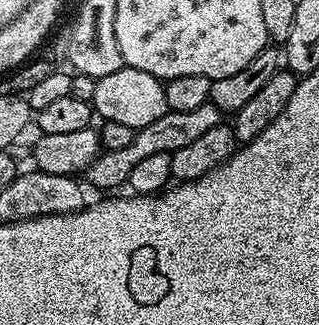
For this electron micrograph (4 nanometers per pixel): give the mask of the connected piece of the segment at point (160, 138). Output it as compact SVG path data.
M211 101L206 102L200 108L192 108L192 112L167 110L164 116L160 116L160 120L152 120L152 124L135 130L132 144L128 144L128 148L103 149L98 158L92 160L92 164L84 172L85 185L87 187L95 186L98 190L110 190L106 192L117 191L114 190L117 186L120 188L126 186L128 175L139 160L144 160L147 156L156 156L156 152L172 155L187 144L193 144L200 136L204 136L204 132L209 132L212 128L223 125L223 122L222 111L217 110Z

